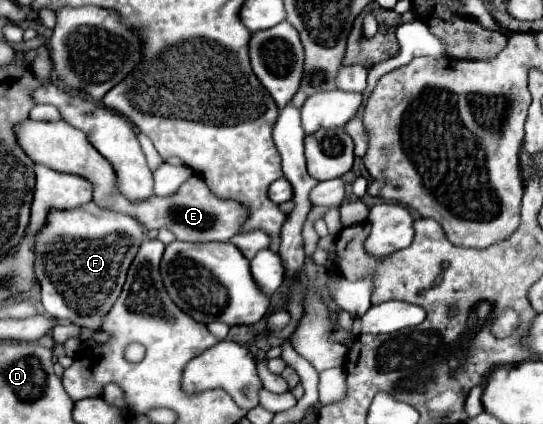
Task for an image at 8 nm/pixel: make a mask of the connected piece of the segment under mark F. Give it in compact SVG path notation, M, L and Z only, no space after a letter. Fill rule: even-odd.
M94 203L80 205L72 211L50 211L46 227L34 239L36 277L42 287L46 313L54 319L68 319L80 327L98 331L102 317L106 317L118 299L128 267L144 239L144 229L136 219L102 209ZM74 239L82 239L84 245L56 247L56 243Z

